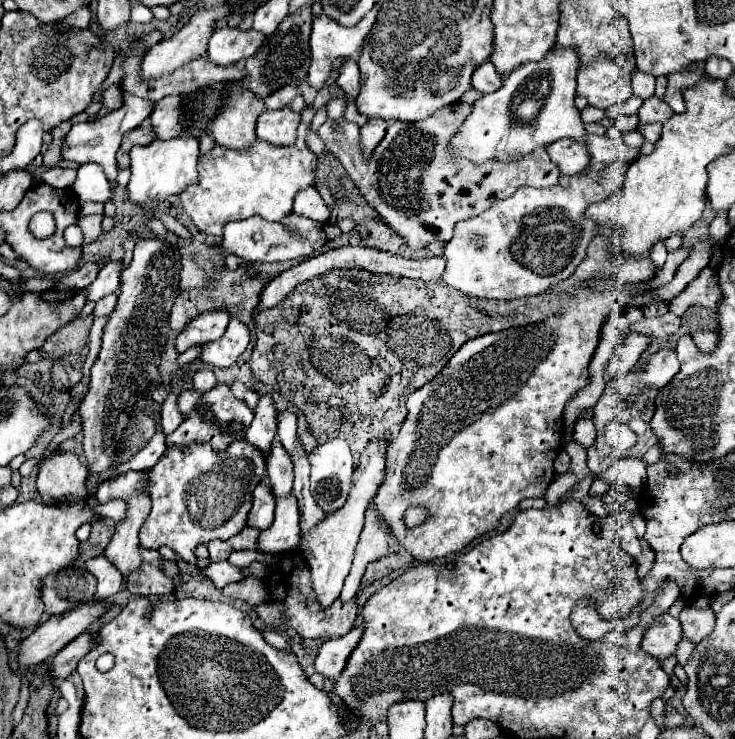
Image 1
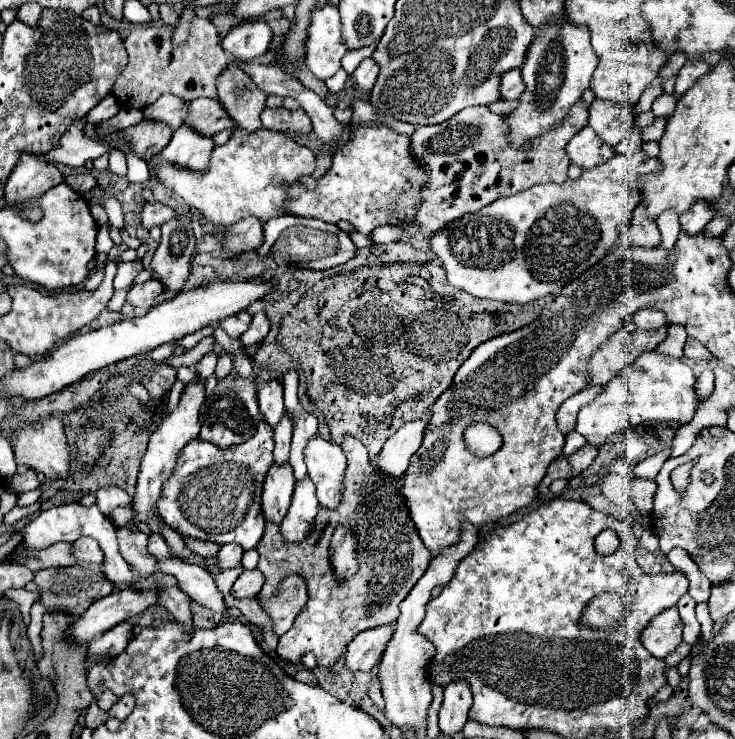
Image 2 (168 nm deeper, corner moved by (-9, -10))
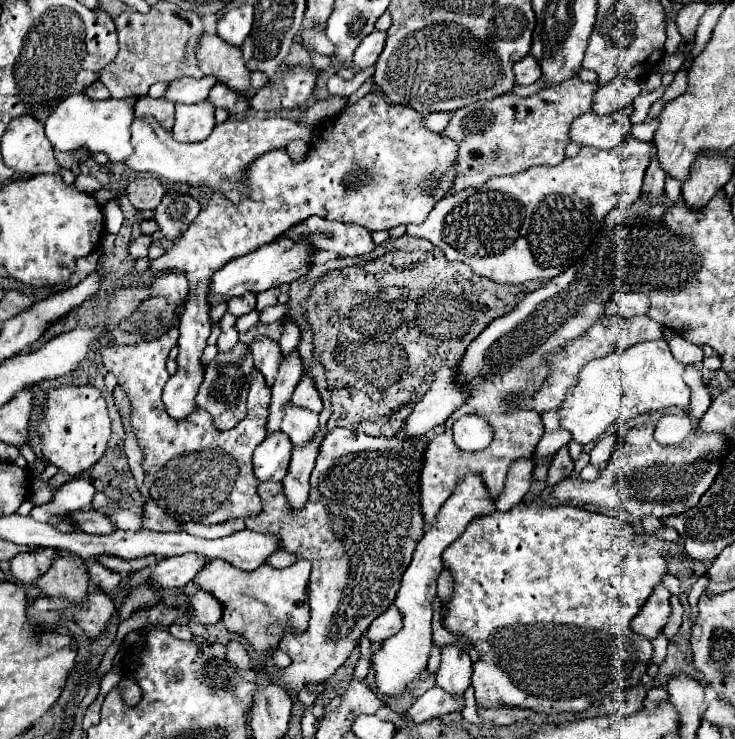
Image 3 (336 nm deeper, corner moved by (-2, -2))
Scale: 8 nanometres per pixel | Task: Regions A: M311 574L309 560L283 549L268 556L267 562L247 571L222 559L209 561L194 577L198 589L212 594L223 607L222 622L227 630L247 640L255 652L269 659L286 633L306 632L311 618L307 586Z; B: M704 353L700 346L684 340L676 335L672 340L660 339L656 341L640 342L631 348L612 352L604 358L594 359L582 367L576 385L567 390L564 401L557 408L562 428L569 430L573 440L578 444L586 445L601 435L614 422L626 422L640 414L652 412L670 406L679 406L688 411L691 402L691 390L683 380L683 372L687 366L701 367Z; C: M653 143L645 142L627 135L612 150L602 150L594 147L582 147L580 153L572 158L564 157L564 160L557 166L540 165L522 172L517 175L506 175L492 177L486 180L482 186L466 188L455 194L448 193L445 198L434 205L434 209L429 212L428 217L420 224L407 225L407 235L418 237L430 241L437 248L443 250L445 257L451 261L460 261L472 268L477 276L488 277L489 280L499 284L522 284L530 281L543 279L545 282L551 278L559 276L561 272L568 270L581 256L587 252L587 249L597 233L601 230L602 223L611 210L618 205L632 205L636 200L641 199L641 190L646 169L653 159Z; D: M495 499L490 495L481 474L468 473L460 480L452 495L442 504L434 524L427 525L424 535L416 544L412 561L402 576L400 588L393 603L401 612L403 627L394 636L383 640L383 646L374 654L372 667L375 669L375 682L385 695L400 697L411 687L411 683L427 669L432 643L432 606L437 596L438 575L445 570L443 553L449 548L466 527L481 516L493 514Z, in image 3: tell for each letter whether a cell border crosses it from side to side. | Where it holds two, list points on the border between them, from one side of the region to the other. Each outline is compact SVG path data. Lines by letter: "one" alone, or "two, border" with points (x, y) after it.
A: two, border (298, 557), (294, 563), (279, 569), (267, 563)
B: two, border (668, 341), (667, 344), (671, 354), (686, 366)
C: one
D: one

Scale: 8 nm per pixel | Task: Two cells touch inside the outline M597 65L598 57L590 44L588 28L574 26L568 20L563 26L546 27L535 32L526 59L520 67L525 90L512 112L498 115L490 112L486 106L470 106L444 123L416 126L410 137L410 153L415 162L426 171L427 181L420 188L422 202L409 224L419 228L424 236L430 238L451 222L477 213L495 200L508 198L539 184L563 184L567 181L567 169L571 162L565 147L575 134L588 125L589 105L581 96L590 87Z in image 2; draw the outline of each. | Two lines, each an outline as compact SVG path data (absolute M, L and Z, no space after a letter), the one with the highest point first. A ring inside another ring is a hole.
M567 20L563 26L552 25L535 32L520 67L525 90L518 99L517 107L504 115L506 142L512 148L522 148L526 142L540 138L561 125L571 107L582 100L581 96L590 87L597 65L598 57L590 44L588 28L574 26Z
M583 99L571 107L569 115L561 125L552 128L540 136L530 140L522 148L512 148L506 142L506 124L504 124L504 115L490 112L486 106L470 106L465 108L450 120L436 125L416 126L415 132L410 137L410 153L415 162L418 162L426 171L427 181L420 188L420 202L416 211L416 216L412 219L415 228L419 228L426 237L433 237L434 233L440 232L440 229L446 228L451 222L459 220L468 214L479 212L488 204L495 200L508 198L532 188L539 184L554 182L554 184L563 184L567 181L567 169L571 164L569 157L565 152L566 144L588 125L589 105Z

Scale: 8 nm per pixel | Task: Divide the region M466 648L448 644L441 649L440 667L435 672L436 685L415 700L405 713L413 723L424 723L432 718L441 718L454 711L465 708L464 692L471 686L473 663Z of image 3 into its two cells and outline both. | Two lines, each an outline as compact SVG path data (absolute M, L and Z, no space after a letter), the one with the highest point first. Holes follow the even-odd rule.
M448 644L441 649L440 667L435 672L436 686L449 695L464 695L471 686L473 663L466 648Z
M436 685L415 700L405 713L413 723L424 723L432 718L441 718L454 711L465 708L464 695L449 695Z

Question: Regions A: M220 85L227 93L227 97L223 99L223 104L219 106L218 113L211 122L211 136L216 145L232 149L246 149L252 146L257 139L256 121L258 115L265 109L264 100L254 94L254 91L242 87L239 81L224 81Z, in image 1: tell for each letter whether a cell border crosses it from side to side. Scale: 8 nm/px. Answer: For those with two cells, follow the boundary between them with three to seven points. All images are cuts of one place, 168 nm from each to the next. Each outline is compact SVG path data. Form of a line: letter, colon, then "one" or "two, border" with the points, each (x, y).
A: one

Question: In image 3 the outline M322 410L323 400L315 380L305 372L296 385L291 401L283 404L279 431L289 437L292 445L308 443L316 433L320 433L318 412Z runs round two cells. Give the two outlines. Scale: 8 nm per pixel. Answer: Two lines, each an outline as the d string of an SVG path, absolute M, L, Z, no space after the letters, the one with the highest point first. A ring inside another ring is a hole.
M308 372L303 374L291 397L296 407L308 408L309 411L322 411L323 400L318 393L315 380Z
M286 401L282 407L283 417L279 431L289 437L292 445L308 443L316 433L320 433L319 413L308 408L296 407L293 402Z

